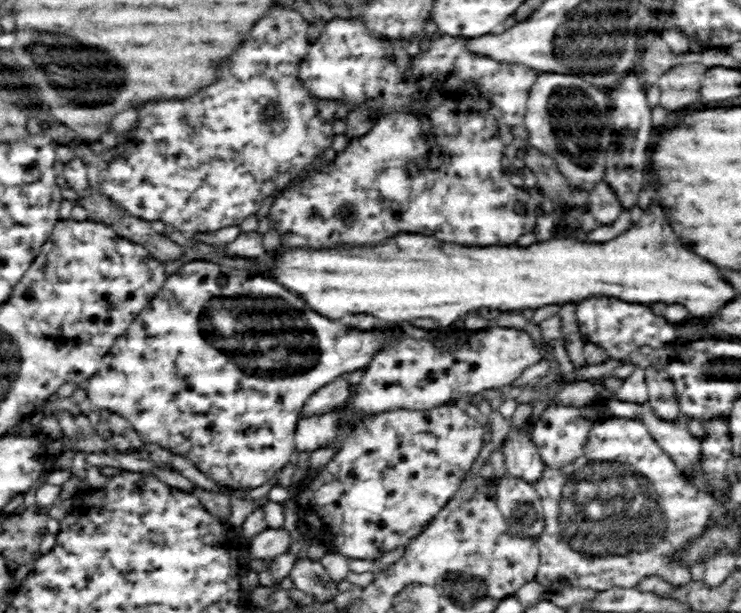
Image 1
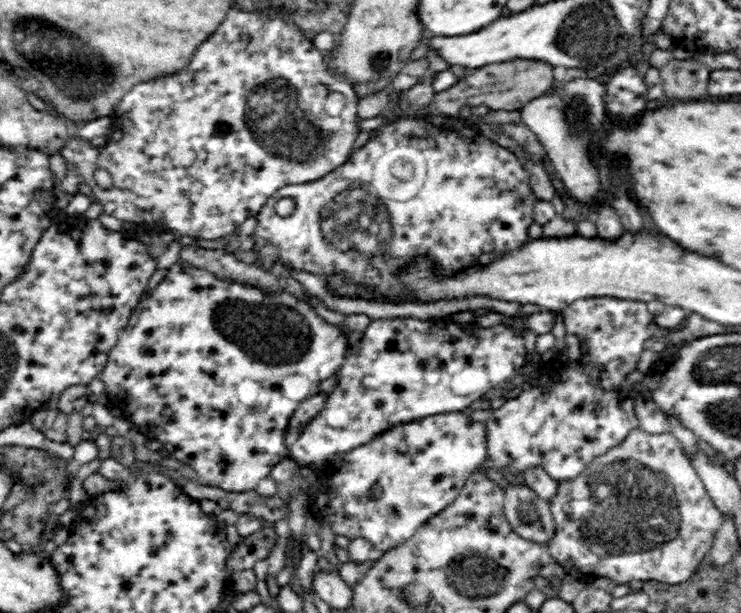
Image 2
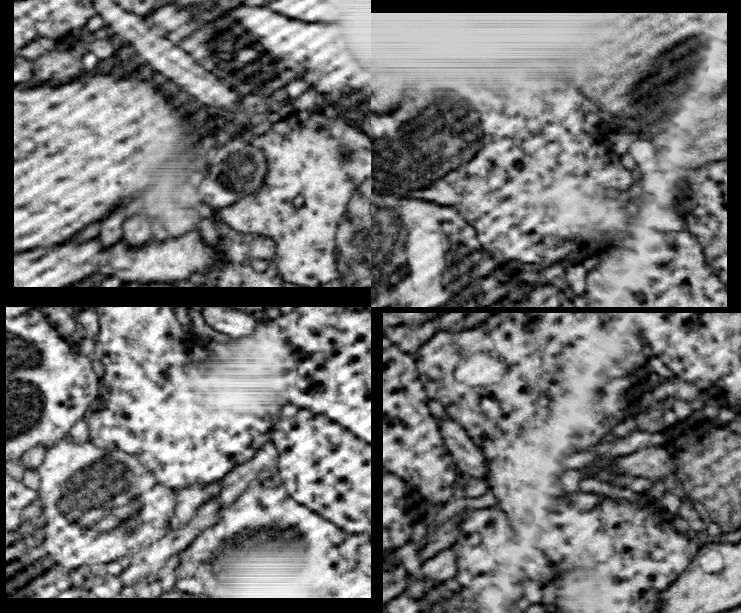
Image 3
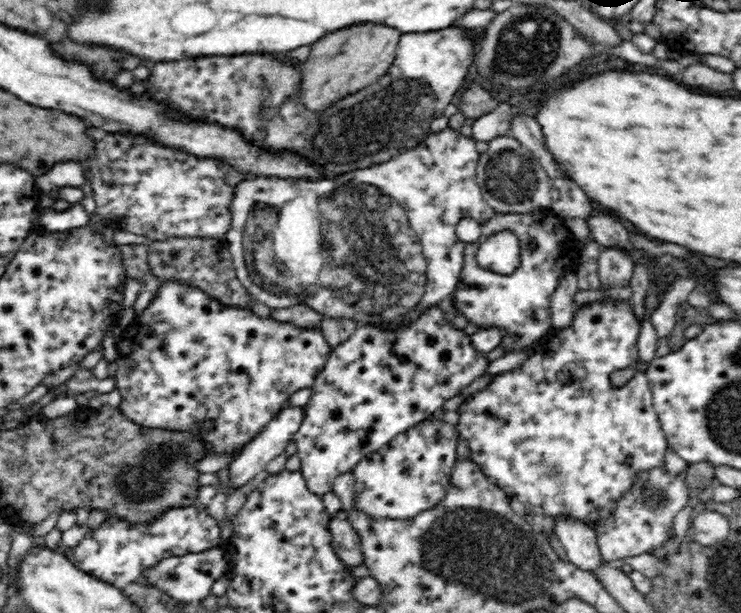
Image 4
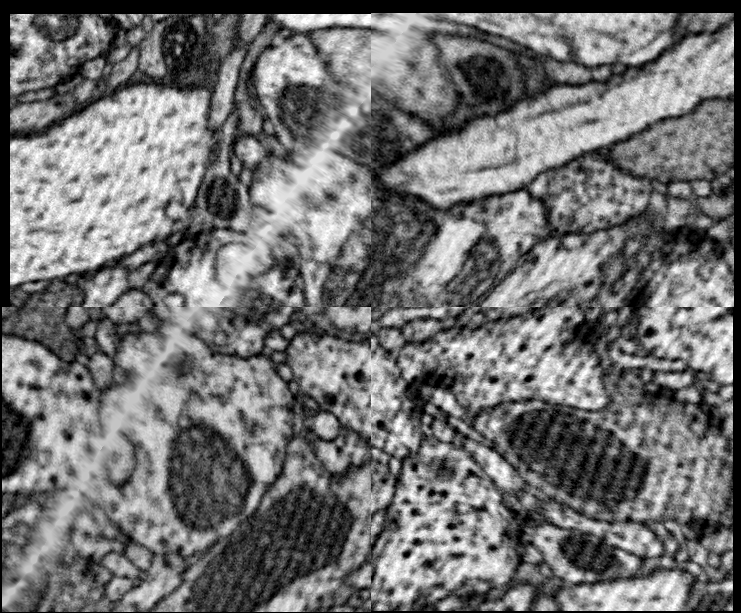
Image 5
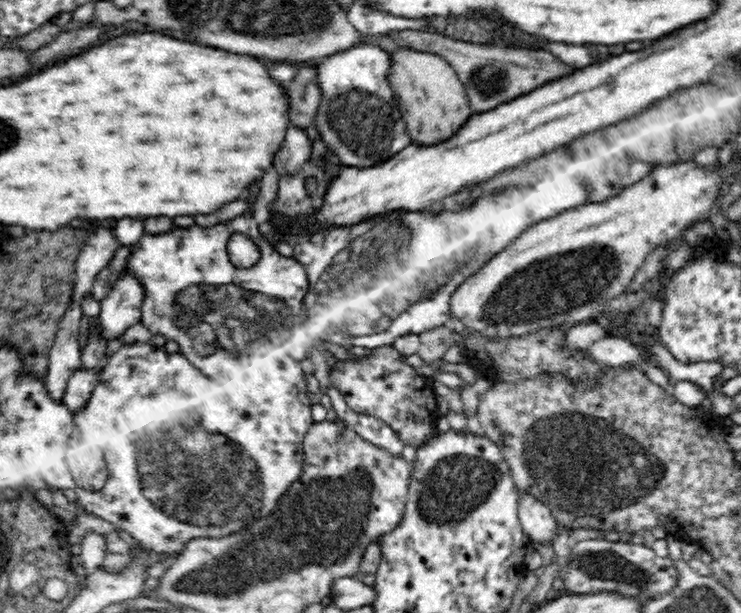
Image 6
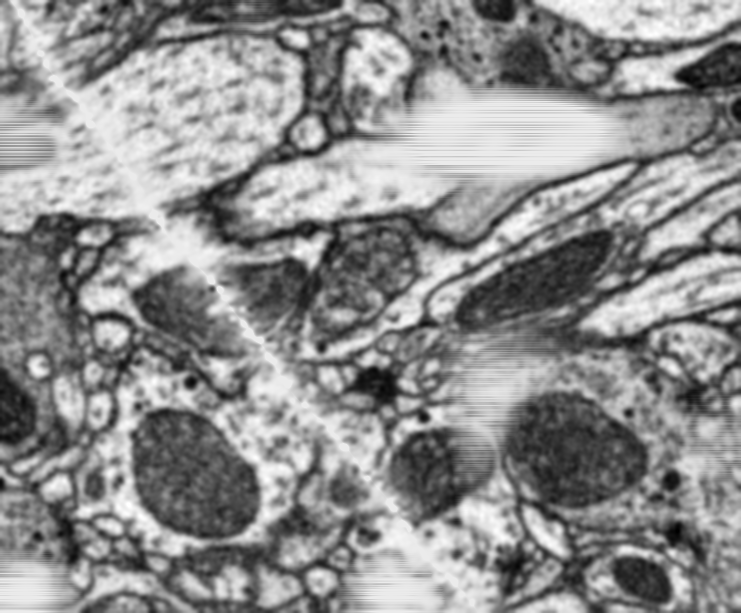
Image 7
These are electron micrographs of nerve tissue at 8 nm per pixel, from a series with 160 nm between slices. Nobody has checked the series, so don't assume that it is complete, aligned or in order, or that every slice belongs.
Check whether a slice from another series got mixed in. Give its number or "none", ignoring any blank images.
none

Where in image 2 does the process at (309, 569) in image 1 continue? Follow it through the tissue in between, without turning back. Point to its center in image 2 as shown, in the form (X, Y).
(328, 590)

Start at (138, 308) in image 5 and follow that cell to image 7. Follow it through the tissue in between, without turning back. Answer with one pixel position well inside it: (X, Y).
(111, 334)

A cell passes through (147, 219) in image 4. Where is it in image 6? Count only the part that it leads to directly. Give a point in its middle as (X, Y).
(606, 178)

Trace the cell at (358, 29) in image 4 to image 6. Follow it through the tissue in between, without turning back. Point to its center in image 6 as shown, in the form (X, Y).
(437, 109)

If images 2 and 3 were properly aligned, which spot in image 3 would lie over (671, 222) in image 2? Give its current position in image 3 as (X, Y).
(79, 210)

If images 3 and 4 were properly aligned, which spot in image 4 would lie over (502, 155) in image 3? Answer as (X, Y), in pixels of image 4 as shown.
(220, 134)

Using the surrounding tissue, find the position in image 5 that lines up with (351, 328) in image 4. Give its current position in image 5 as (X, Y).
(377, 328)

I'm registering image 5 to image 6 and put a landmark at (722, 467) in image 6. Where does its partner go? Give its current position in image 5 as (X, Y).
(714, 461)

